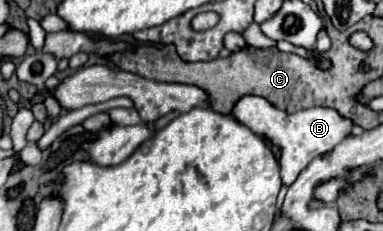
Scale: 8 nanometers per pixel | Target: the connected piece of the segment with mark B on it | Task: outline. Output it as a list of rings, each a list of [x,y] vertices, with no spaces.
[[[259,96],[241,98],[235,104],[233,116],[241,124],[251,128],[255,134],[267,136],[271,142],[275,142],[281,148],[279,164],[281,164],[281,180],[285,182],[285,186],[291,186],[297,180],[299,172],[303,172],[313,158],[333,150],[353,128],[351,120],[339,118],[339,114],[335,114],[335,110],[331,110],[331,108],[307,108],[307,110],[299,110],[295,114],[287,114]]]

